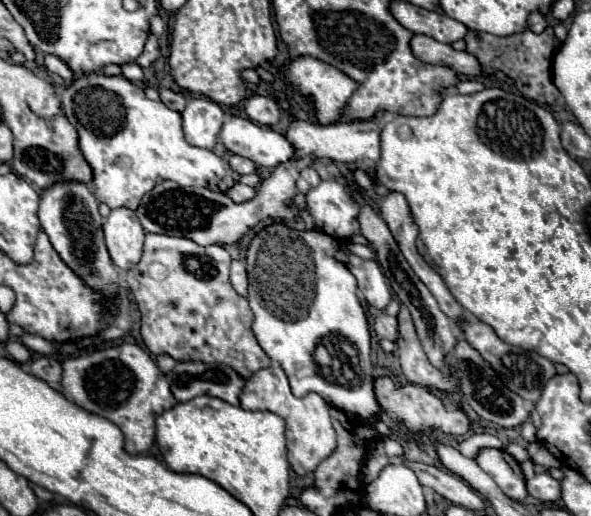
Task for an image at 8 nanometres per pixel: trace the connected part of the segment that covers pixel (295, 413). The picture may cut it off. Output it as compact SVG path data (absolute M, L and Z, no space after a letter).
M272 362L270 368L258 370L252 374L242 390L240 404L244 410L268 410L286 420L286 440L288 440L288 462L298 476L308 476L316 470L316 466L328 458L336 448L336 432L332 428L332 420L328 414L328 404L318 394L308 394L304 398L296 398L290 392L284 370L278 362Z

